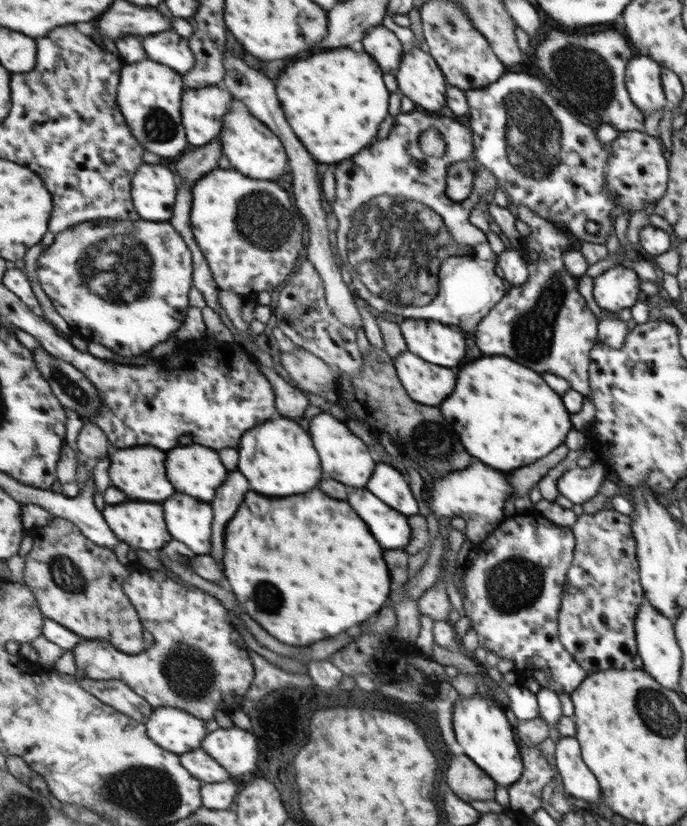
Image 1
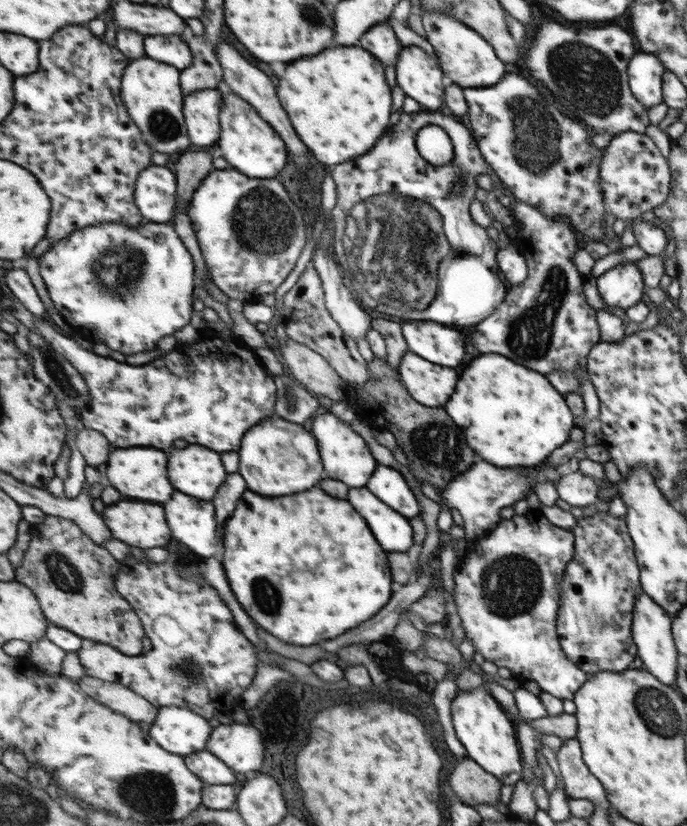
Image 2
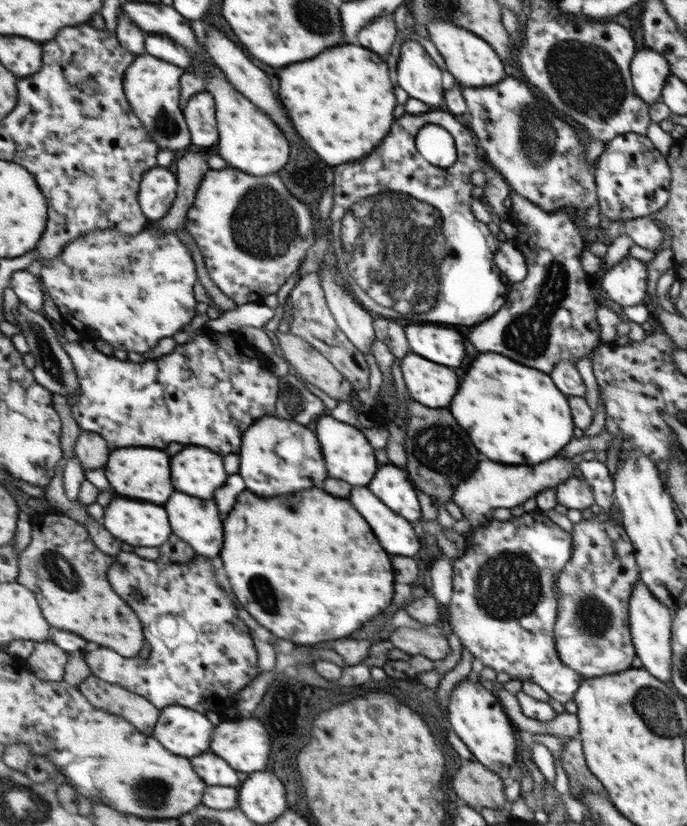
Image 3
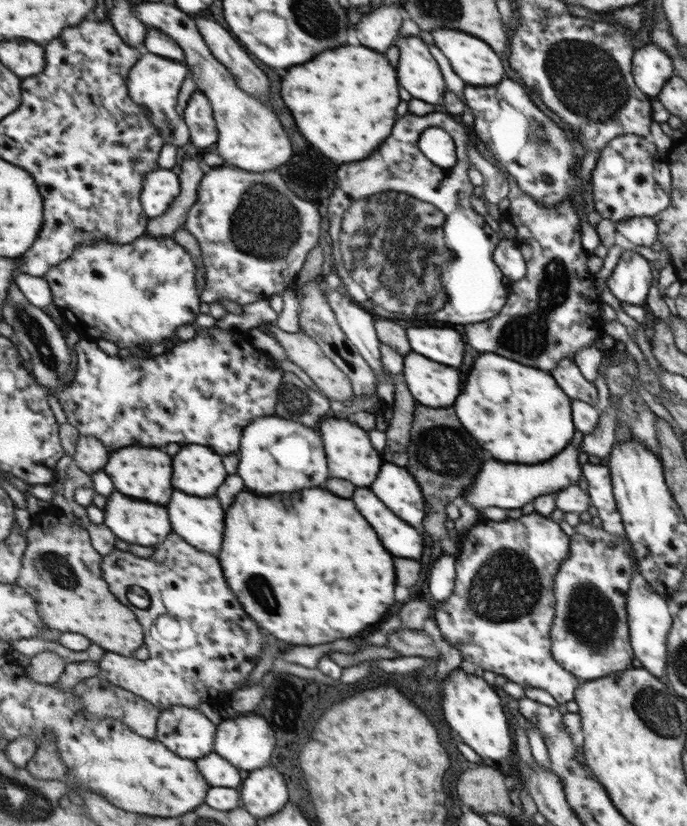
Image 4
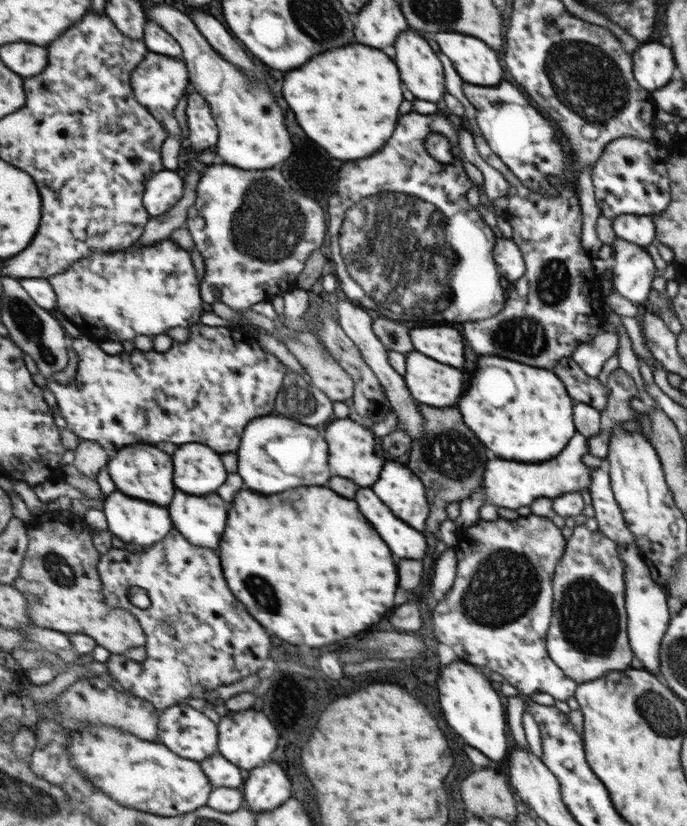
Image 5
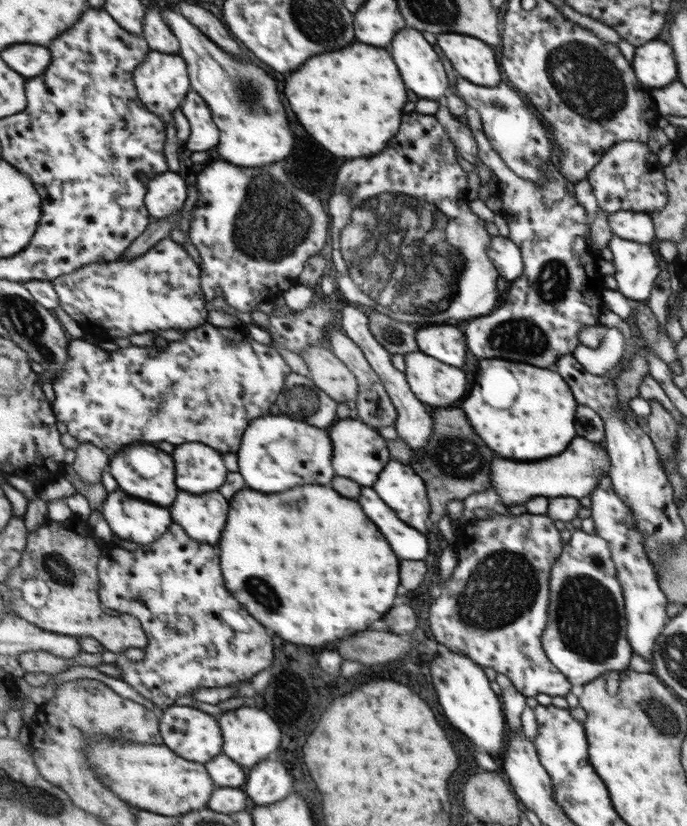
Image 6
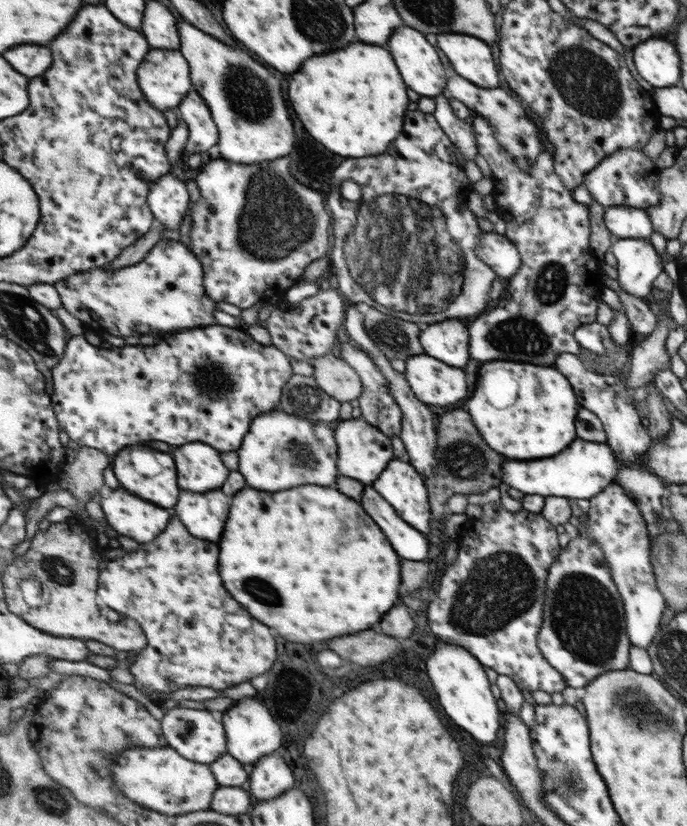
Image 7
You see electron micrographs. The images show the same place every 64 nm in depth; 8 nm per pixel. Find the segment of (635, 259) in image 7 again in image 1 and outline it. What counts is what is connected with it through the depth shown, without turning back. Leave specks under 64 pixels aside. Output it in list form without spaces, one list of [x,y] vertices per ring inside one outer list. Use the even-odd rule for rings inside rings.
[[[615,266],[605,270],[593,280],[593,300],[599,310],[619,312],[635,306],[639,296],[639,280],[637,274],[629,268]]]

